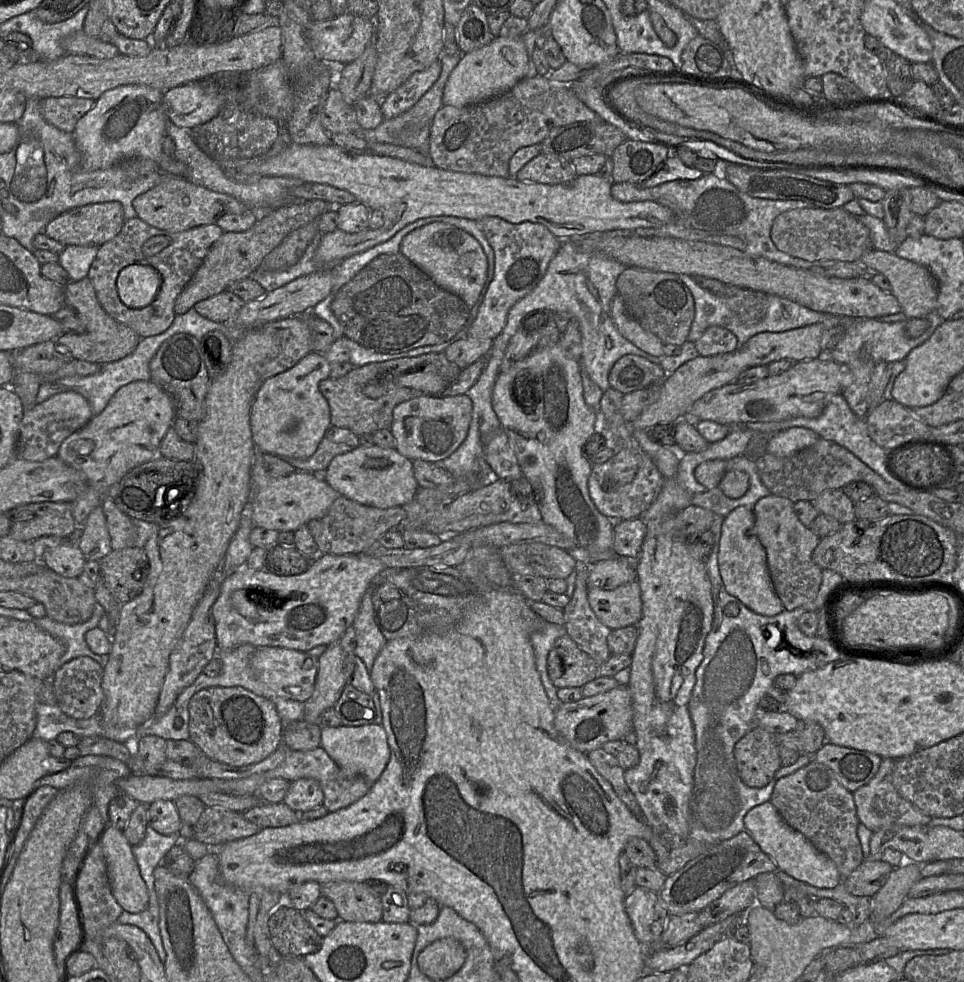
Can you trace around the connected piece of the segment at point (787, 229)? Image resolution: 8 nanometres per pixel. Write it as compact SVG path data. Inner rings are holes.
M843 207L791 209L778 215L771 226L771 240L782 252L807 261L857 261L873 249L869 229Z

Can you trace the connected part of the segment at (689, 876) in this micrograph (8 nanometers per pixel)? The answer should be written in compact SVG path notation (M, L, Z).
M743 830L728 840L714 844L708 851L667 876L659 895L669 915L699 913L735 885L755 878L760 873L776 870L773 859L760 849L746 830Z

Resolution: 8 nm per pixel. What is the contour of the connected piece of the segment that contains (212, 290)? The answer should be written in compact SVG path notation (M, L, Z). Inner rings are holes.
M321 199L302 200L271 210L250 229L243 232L224 232L211 246L202 264L175 301L175 314L185 314L202 300L211 298L233 283L253 276L266 255L290 232L318 219L335 206Z

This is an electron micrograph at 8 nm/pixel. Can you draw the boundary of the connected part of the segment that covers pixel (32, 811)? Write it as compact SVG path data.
M50 785L37 786L25 799L24 812L19 830L15 836L13 856L5 871L3 885L9 880L15 867L17 857L23 849L37 820L46 806L56 797L60 791Z

